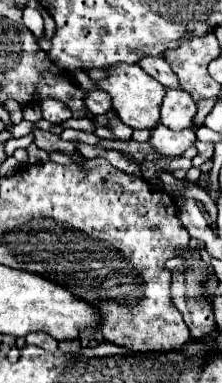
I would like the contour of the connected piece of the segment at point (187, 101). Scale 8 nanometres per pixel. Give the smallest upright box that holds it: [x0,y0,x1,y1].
[162,89,196,129]

